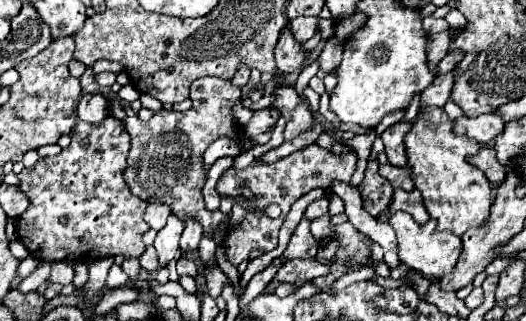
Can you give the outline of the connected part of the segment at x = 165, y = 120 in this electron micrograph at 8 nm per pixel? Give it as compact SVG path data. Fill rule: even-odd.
M202 77L194 81L190 89L192 107L184 113L162 109L154 113L150 121L140 121L136 115L126 119L130 153L128 167L124 169L124 181L136 197L170 205L172 213L182 221L188 217L198 217L204 227L204 235L212 237L214 229L224 221L224 215L220 211L212 213L204 207L202 187L206 183L206 173L202 169L202 155L218 137L236 137L240 133L240 127L232 117L232 105L240 101L240 87L232 85L230 79Z

